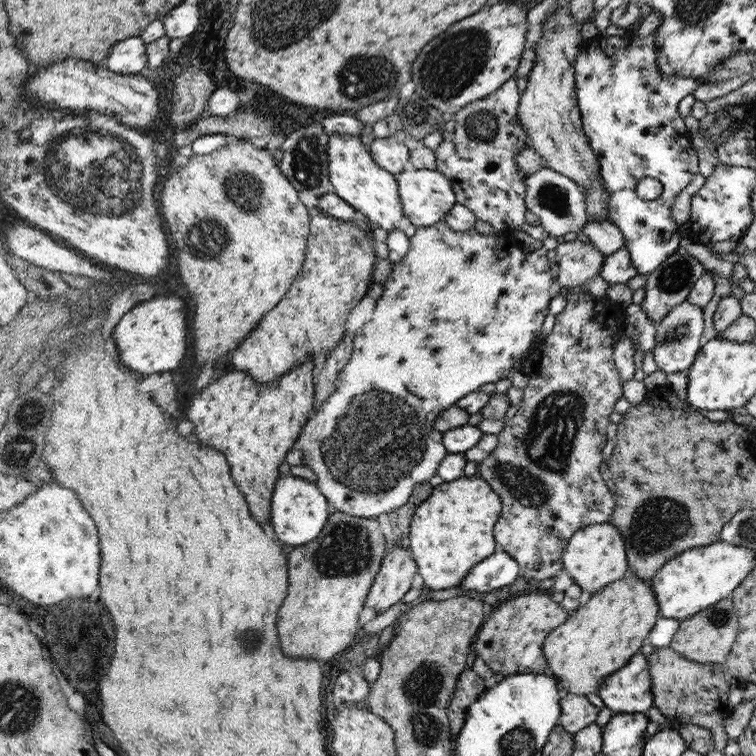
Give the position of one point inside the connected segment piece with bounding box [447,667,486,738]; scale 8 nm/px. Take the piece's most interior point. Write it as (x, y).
(470, 685)

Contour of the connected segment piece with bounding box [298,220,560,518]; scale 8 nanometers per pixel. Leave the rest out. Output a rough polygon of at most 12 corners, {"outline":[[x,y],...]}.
{"outline":[[418,227],[304,466],[337,512],[405,507],[437,416],[512,374],[546,248]]}

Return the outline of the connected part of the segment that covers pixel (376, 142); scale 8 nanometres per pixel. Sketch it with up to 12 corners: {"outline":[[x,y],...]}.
{"outline":[[400,136],[375,138],[374,161],[395,175],[404,171],[409,148]]}

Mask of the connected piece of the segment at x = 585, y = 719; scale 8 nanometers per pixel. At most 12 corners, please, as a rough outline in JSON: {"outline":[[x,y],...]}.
{"outline":[[564,693],[559,725],[574,735],[599,710],[586,695]]}

